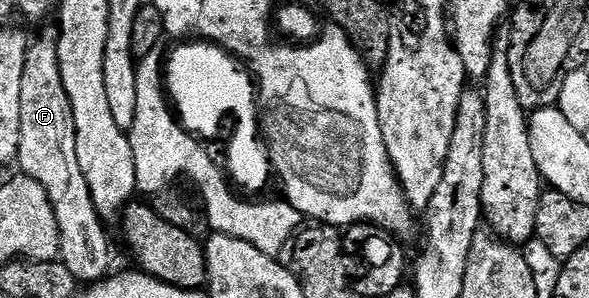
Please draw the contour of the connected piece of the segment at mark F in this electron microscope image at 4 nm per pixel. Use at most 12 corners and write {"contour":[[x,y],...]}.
{"contour":[[56,27],[29,45],[20,171],[51,198],[61,263],[110,275],[106,221],[75,154]]}

